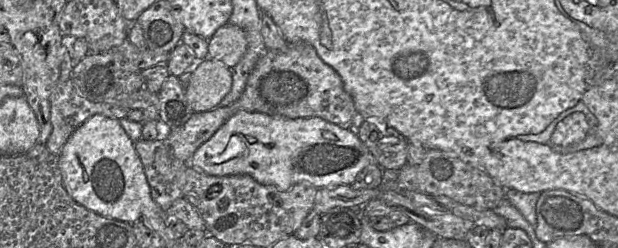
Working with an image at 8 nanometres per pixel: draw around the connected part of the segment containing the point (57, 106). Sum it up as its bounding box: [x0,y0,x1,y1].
[45,80,129,155]

